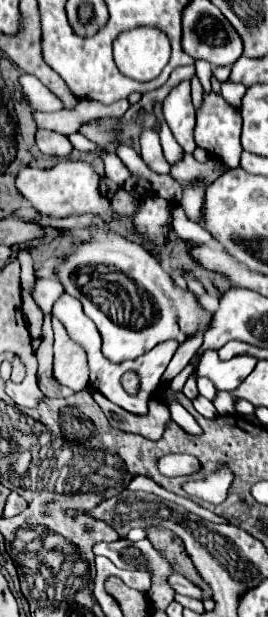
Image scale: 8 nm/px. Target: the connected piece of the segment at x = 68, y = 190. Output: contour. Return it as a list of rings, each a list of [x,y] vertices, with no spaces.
[[[65,160],[49,170],[39,170],[37,166],[25,166],[19,170],[17,176],[17,188],[19,192],[37,208],[43,216],[49,218],[67,218],[67,216],[81,216],[81,214],[93,214],[95,218],[101,218],[103,224],[109,224],[115,220],[111,200],[105,198],[99,192],[99,180],[103,176],[87,162],[73,162]]]

